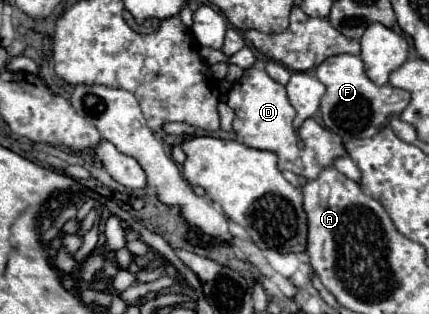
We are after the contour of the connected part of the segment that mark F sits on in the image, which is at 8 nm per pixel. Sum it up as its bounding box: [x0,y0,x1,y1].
[315,54,409,140]

